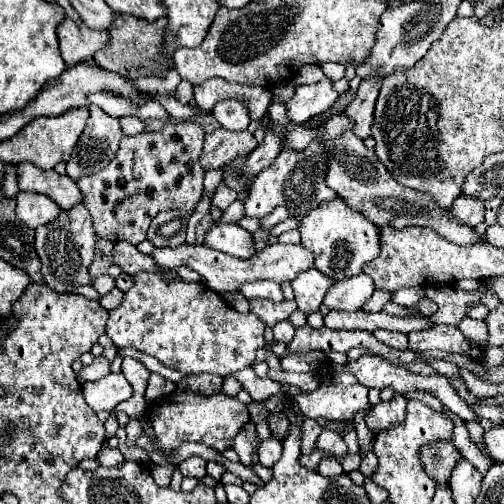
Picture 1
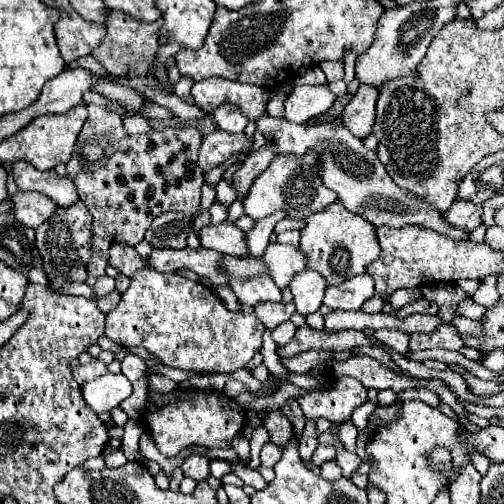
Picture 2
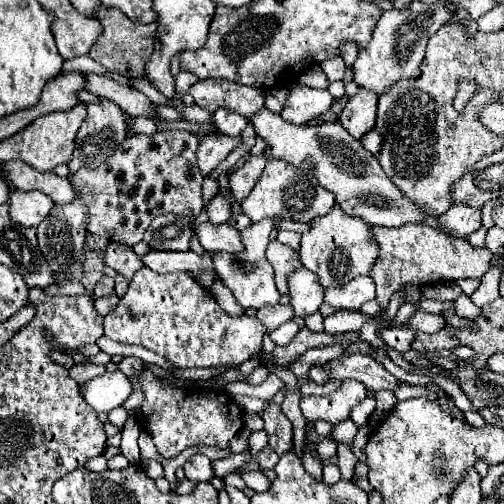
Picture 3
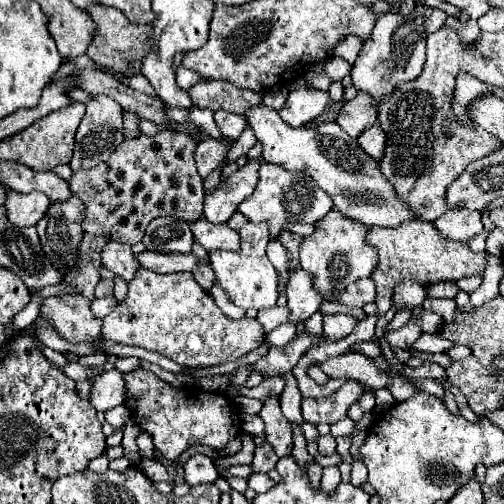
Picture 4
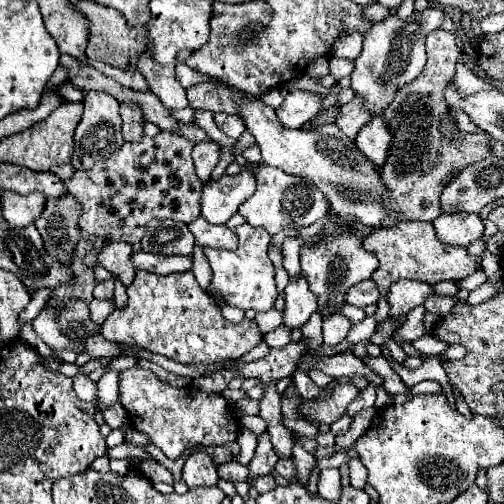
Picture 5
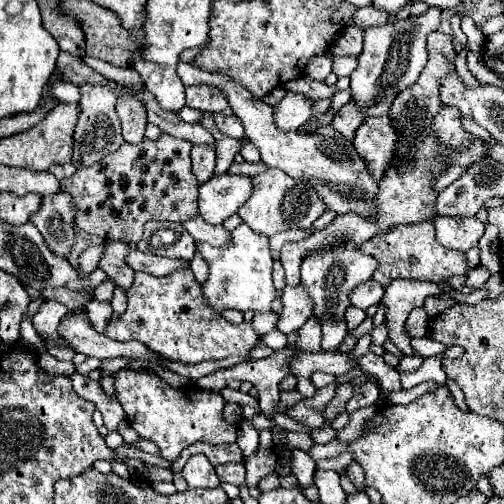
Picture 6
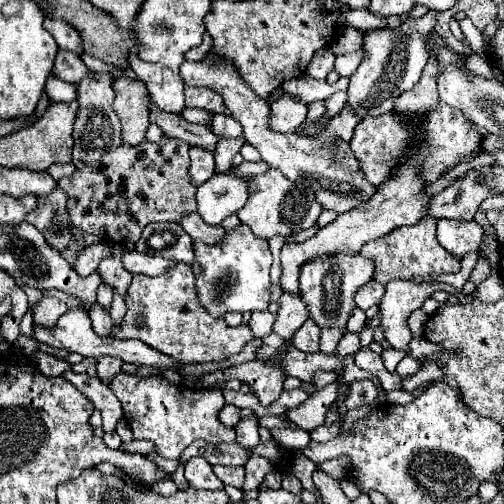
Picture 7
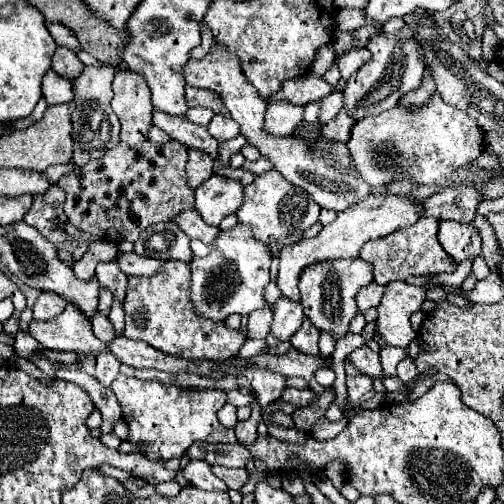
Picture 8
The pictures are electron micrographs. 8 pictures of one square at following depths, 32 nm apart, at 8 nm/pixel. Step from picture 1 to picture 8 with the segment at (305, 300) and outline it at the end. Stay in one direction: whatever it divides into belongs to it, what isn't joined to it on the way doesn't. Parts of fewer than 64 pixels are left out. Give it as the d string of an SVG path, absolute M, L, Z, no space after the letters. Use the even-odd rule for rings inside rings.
M282 296L280 300L274 302L274 320L270 332L276 334L278 340L290 340L292 334L302 326L304 318L306 316L302 302Z

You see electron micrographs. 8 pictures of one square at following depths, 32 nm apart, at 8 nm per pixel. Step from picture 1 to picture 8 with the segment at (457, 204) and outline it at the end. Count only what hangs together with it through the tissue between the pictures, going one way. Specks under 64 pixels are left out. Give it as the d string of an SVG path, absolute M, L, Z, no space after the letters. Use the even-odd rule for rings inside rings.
M440 220L438 240L440 240L442 248L454 258L456 264L460 264L466 258L480 256L482 238L480 238L480 232L474 224Z

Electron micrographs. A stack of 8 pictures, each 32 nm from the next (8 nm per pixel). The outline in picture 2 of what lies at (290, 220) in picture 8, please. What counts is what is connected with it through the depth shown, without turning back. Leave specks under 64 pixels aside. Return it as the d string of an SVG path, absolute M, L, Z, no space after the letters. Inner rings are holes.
M310 150L304 156L296 156L296 154L276 156L272 160L272 164L254 180L254 184L248 192L248 196L242 200L242 204L244 204L244 212L254 220L270 216L278 208L284 208L290 218L304 220L312 212L326 208L334 200L336 200L336 192L332 192L330 188L326 188L322 184L320 160L318 160L316 152Z

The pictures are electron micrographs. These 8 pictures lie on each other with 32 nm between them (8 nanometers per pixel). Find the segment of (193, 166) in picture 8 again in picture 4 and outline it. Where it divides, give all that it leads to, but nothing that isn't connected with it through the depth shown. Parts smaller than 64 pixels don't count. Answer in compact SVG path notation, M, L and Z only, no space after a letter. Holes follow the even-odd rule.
M206 136L204 140L198 142L194 158L196 158L196 166L198 166L198 172L202 178L206 178L212 170L216 170L216 166L226 158L226 154L234 146L234 142L236 140L230 140L230 138L218 140L218 138L210 138L210 136Z

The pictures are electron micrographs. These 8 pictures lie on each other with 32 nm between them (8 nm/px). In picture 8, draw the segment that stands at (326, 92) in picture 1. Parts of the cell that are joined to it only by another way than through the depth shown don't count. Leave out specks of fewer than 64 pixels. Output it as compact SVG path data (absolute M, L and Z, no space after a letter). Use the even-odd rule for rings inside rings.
M272 100L266 112L266 130L276 136L288 136L298 124L302 124L304 106L288 100Z

